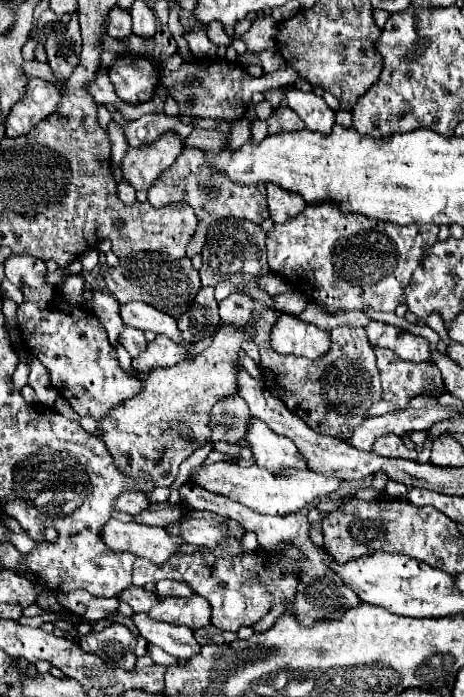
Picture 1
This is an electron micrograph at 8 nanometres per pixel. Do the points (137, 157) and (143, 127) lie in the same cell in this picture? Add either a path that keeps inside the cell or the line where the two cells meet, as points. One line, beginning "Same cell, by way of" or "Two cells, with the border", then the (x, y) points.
Two cells, with the border (131, 147), (140, 147), (154, 142), (154, 140), (158, 140), (168, 130), (177, 131), (185, 139)

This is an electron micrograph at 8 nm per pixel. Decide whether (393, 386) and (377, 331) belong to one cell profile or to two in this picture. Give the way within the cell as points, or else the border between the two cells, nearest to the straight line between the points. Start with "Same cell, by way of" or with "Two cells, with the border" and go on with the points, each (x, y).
Two cells, with the border (374, 348), (387, 348), (388, 350), (392, 350), (392, 352), (395, 352), (401, 359), (404, 359), (406, 362), (431, 363), (431, 365), (435, 365)

